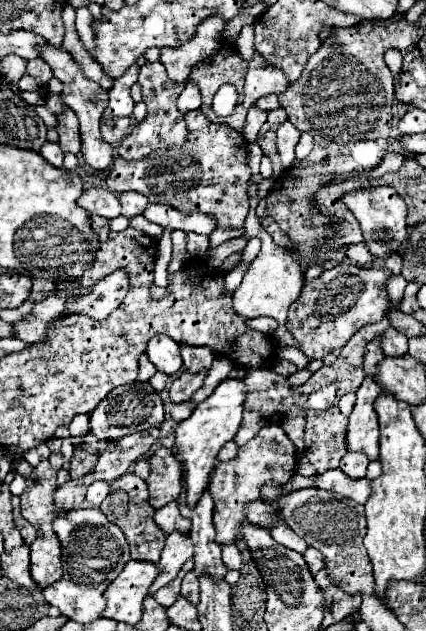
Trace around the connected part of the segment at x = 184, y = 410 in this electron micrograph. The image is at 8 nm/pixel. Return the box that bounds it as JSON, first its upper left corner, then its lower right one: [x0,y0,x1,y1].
[171,401,195,421]

